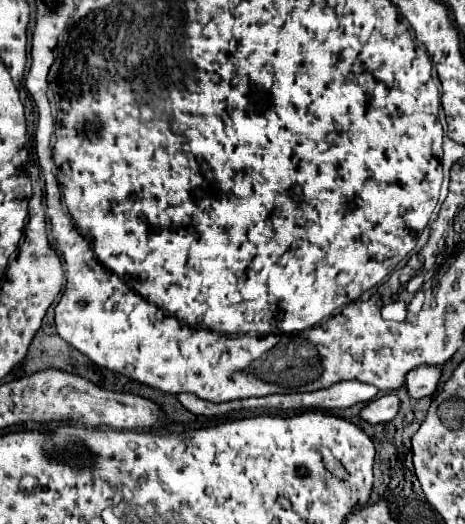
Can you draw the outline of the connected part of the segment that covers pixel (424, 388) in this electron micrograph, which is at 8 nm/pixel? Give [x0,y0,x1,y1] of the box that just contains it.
[406,365,442,399]

